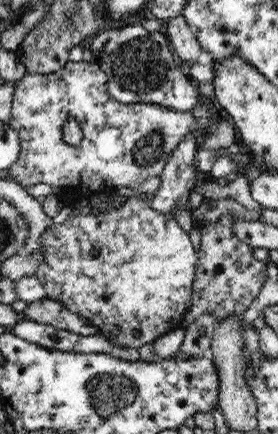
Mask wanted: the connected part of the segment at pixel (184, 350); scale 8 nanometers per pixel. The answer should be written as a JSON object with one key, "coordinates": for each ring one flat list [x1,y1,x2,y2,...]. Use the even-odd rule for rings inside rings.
{"coordinates":[[205,312,201,317,197,317,191,325,185,329,182,347,179,354,189,359,206,357,210,352,211,343,215,329,218,327,218,320,211,314]]}

